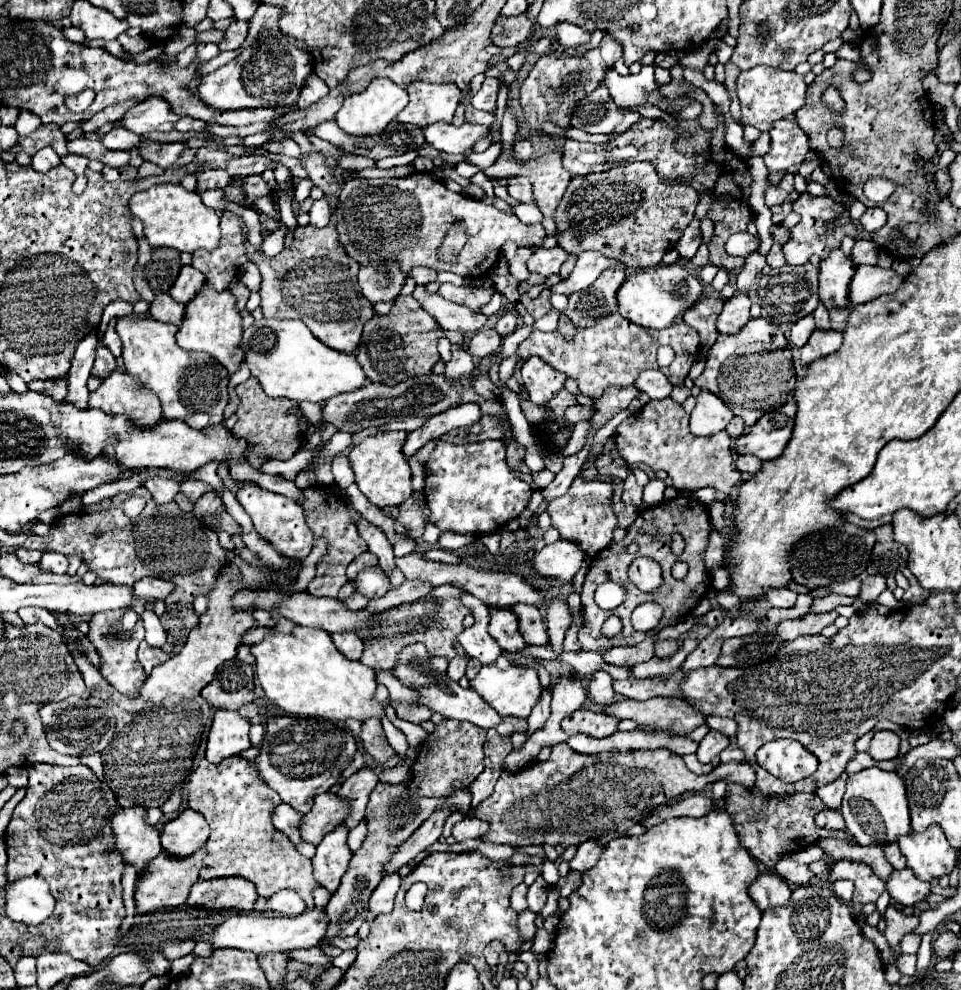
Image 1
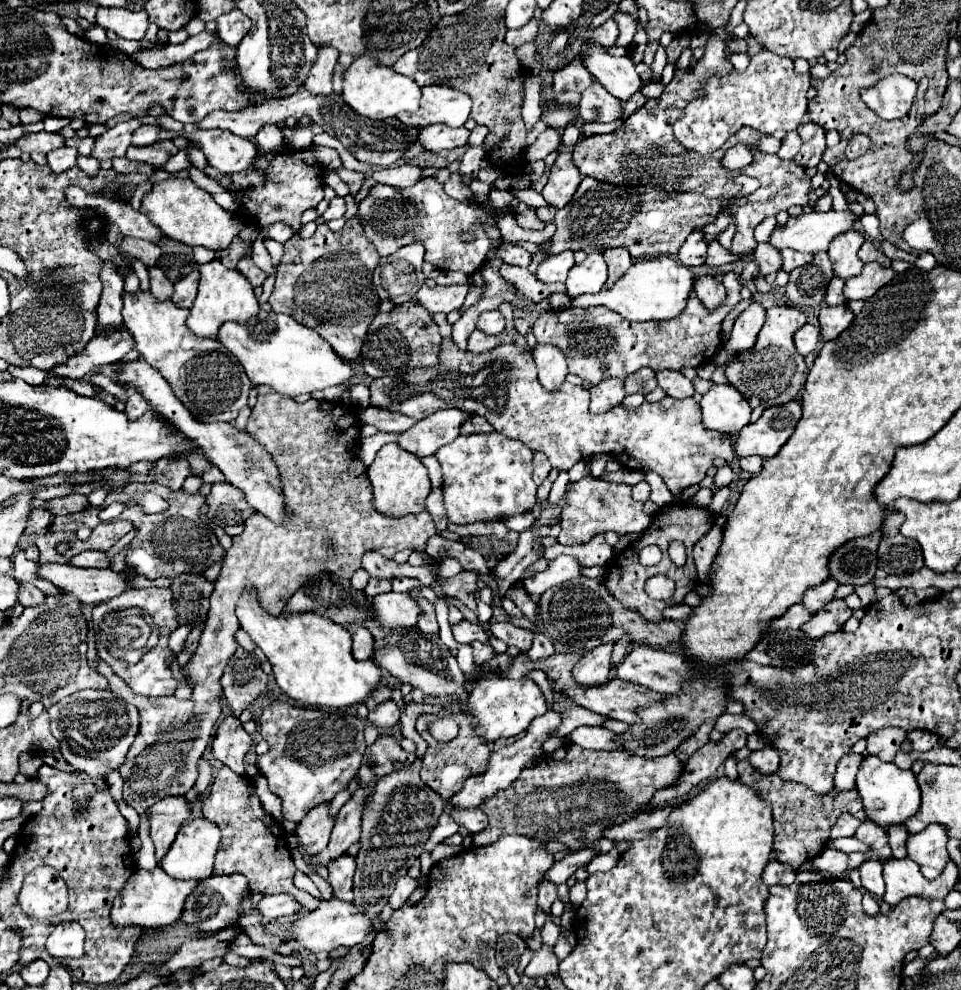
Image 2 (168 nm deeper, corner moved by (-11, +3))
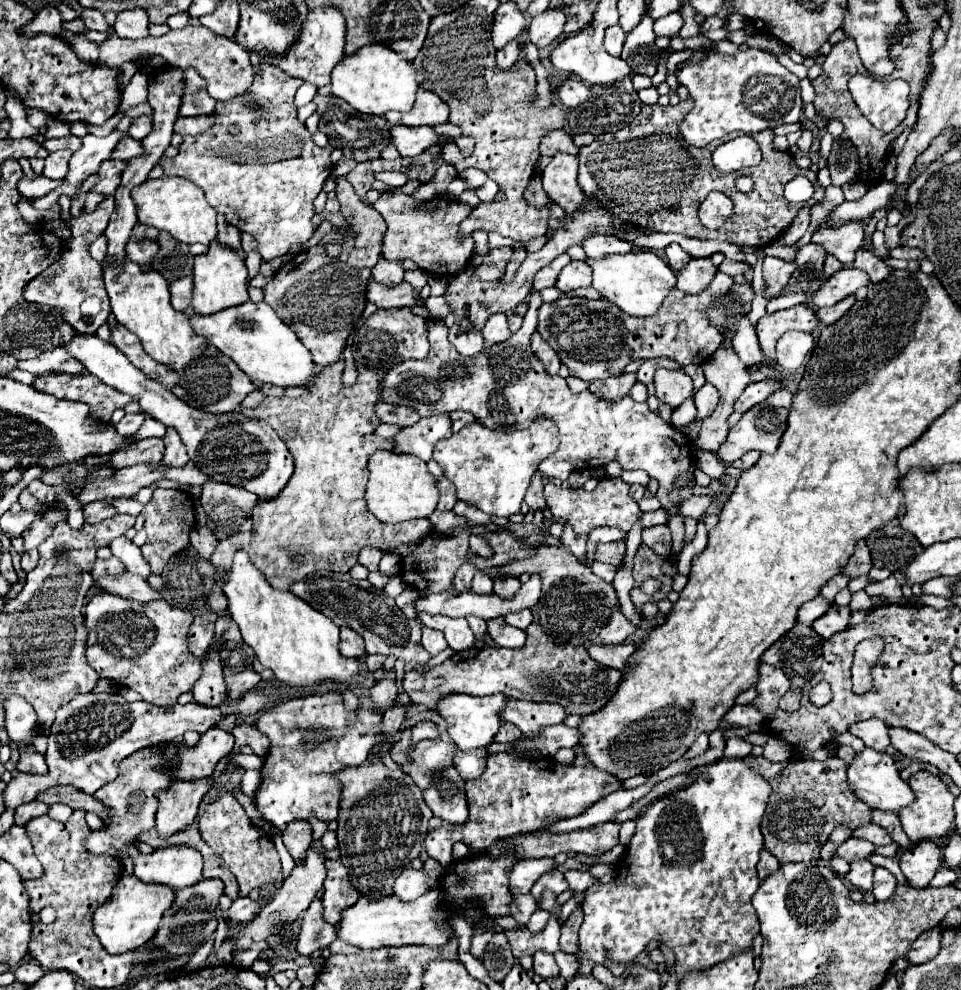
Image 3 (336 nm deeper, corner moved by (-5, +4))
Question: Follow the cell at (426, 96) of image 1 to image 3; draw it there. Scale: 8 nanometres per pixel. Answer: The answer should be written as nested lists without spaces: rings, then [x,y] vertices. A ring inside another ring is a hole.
[[[418,88],[416,102],[410,112],[388,112],[386,120],[390,124],[404,126],[434,126],[448,122],[448,104],[442,102],[434,92]]]

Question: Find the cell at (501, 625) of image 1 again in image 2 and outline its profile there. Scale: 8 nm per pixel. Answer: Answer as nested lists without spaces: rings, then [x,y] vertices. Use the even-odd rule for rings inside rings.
[[[492,623],[490,627],[490,633],[498,639],[502,639],[506,645],[514,645],[518,647],[522,653],[530,649],[532,645],[532,639],[534,639],[534,633],[524,629],[524,627],[516,627],[512,623]]]

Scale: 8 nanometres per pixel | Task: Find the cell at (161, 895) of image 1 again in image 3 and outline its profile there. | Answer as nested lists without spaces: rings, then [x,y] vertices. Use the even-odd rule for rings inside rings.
[[[122,876],[112,896],[94,912],[94,934],[110,954],[124,954],[152,940],[164,912],[172,906],[174,892],[162,884],[142,884],[136,876]]]

